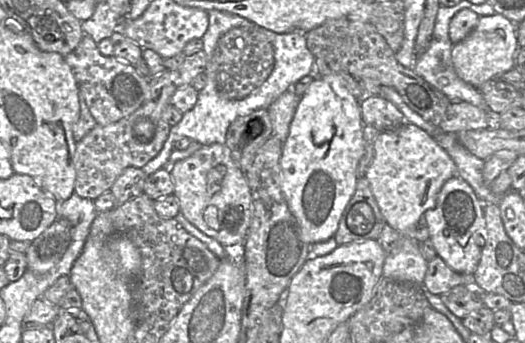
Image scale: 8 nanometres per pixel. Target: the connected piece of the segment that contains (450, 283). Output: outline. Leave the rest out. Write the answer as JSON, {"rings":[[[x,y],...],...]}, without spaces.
{"rings":[[[438,255],[428,261],[423,286],[431,293],[442,295],[457,285],[469,283],[475,283],[474,274],[462,274],[454,271]]]}

